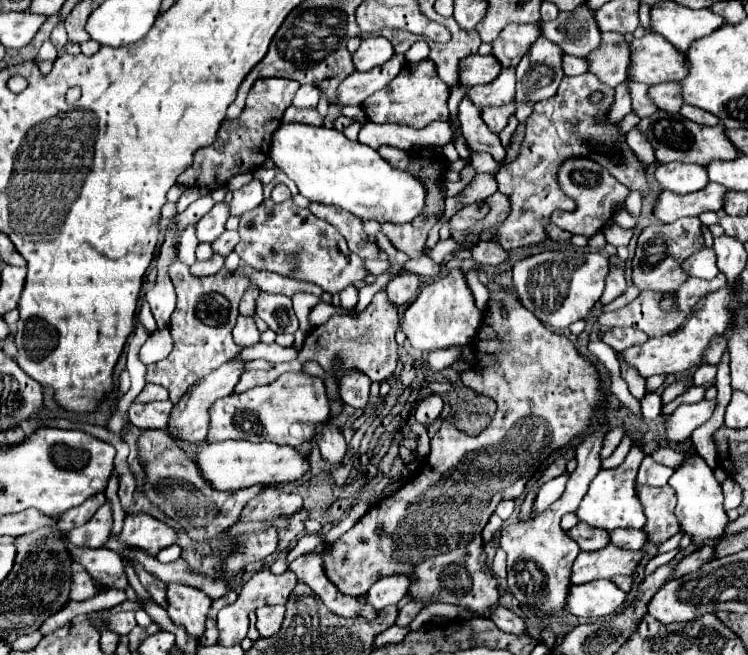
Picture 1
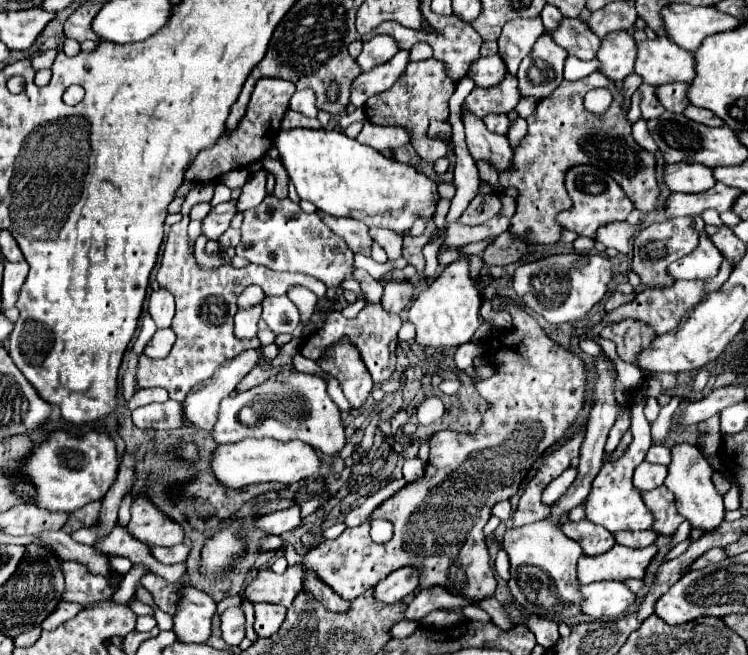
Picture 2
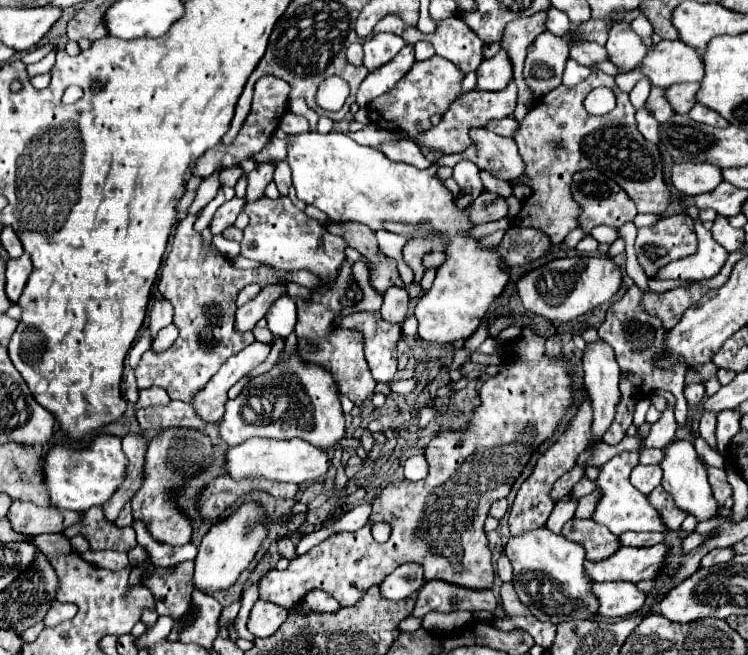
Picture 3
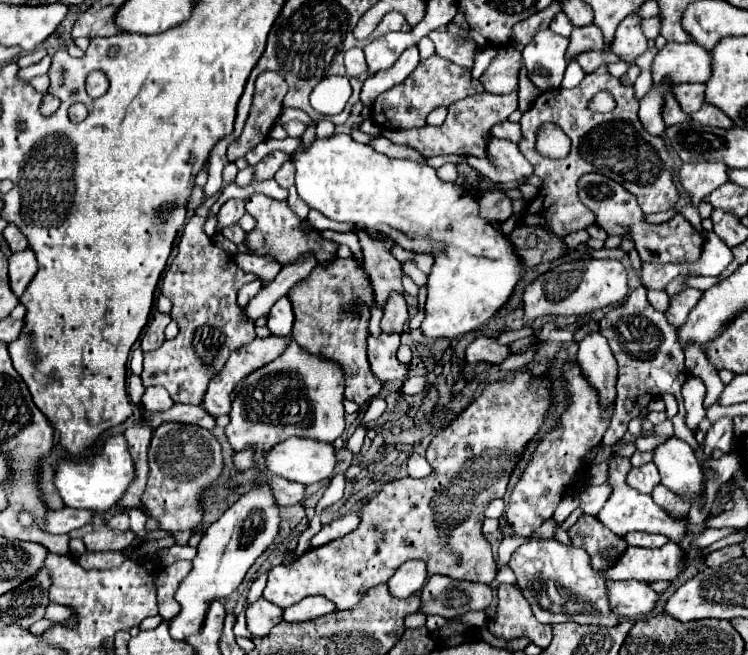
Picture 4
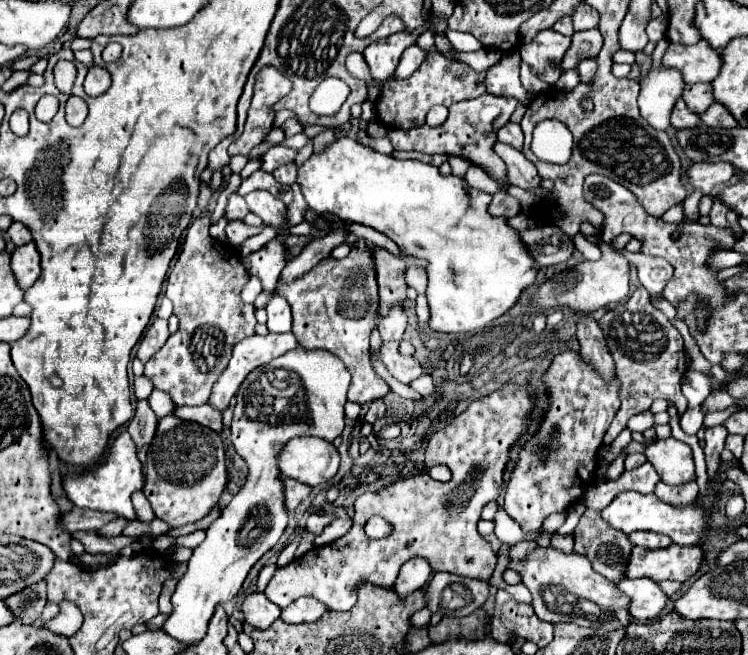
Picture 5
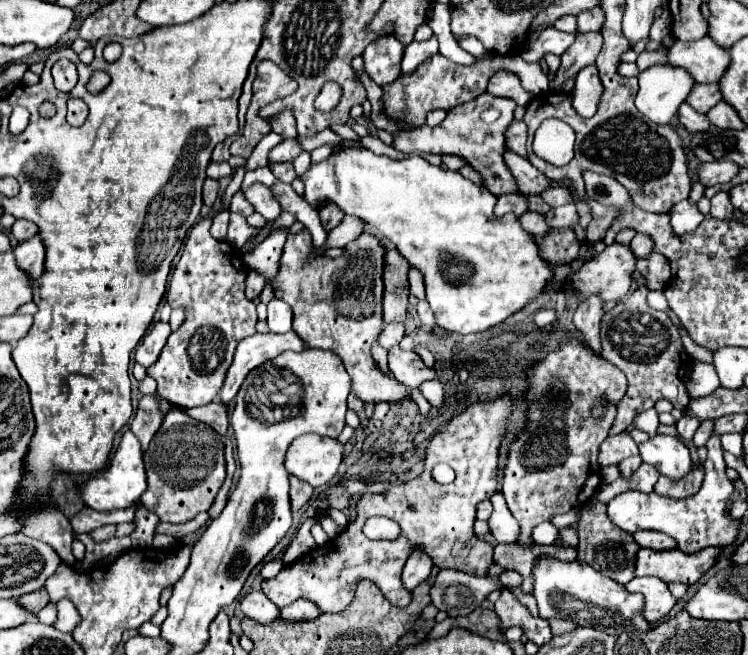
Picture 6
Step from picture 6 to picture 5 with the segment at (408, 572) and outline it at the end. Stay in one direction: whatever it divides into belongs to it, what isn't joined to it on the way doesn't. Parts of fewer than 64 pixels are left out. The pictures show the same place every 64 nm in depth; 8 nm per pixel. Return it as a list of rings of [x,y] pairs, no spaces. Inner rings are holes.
[[[420,556],[410,558],[410,560],[402,566],[402,570],[400,570],[394,590],[396,590],[400,596],[408,596],[408,594],[412,594],[414,590],[422,588],[422,586],[428,582],[430,572],[432,572],[432,568],[430,568],[428,560],[420,558]]]

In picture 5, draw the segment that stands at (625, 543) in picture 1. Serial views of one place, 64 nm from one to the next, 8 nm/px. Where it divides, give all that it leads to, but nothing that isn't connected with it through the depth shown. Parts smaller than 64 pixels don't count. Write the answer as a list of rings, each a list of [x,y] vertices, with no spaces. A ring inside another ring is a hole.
[[[632,532],[628,538],[632,540],[634,546],[642,546],[642,548],[650,548],[650,550],[668,548],[672,544],[672,540],[668,536],[656,534],[656,532]]]

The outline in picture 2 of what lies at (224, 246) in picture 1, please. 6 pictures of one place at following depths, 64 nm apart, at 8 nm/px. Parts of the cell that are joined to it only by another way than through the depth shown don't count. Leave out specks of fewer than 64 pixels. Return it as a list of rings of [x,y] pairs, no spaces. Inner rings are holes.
[[[228,228],[228,230],[218,238],[218,242],[220,242],[222,246],[238,246],[238,242],[240,242],[240,230]]]

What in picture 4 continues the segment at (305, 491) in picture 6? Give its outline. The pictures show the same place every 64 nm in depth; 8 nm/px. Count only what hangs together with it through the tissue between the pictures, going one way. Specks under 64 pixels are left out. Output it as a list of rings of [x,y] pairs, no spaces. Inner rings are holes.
[[[276,474],[268,476],[268,482],[272,484],[272,490],[274,490],[274,496],[278,505],[293,506],[304,500],[304,484],[286,480],[286,478],[276,476]]]

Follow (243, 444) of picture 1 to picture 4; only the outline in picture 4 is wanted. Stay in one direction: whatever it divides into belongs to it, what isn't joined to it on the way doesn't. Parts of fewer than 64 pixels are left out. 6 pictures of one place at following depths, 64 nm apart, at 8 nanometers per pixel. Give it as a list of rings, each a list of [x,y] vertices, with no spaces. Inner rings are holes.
[[[290,438],[276,444],[266,456],[272,474],[284,476],[300,484],[316,484],[330,480],[336,468],[336,452],[332,444],[312,438]],[[248,448],[246,452],[236,452],[236,454],[234,454],[234,466],[236,466],[238,470],[248,470],[248,468],[254,468],[252,448]]]

